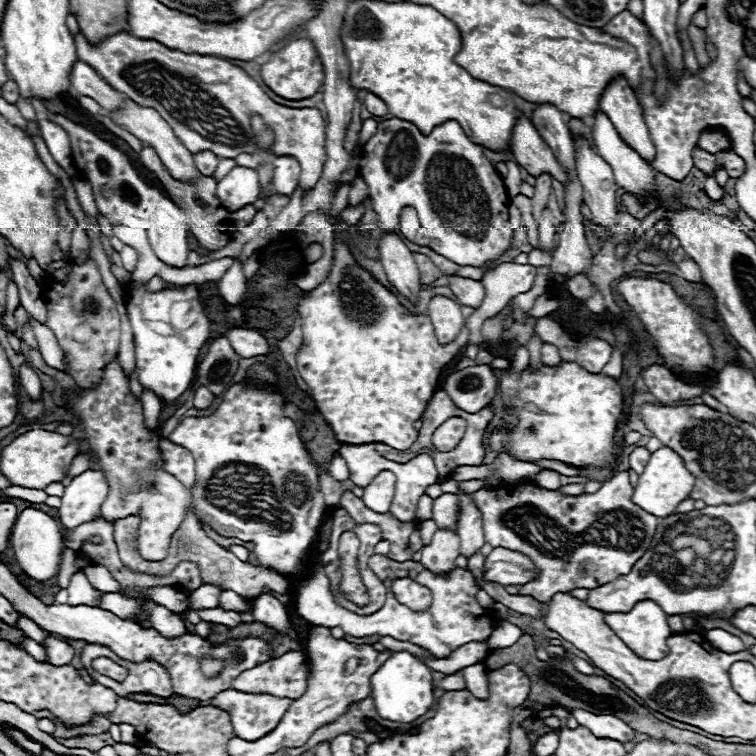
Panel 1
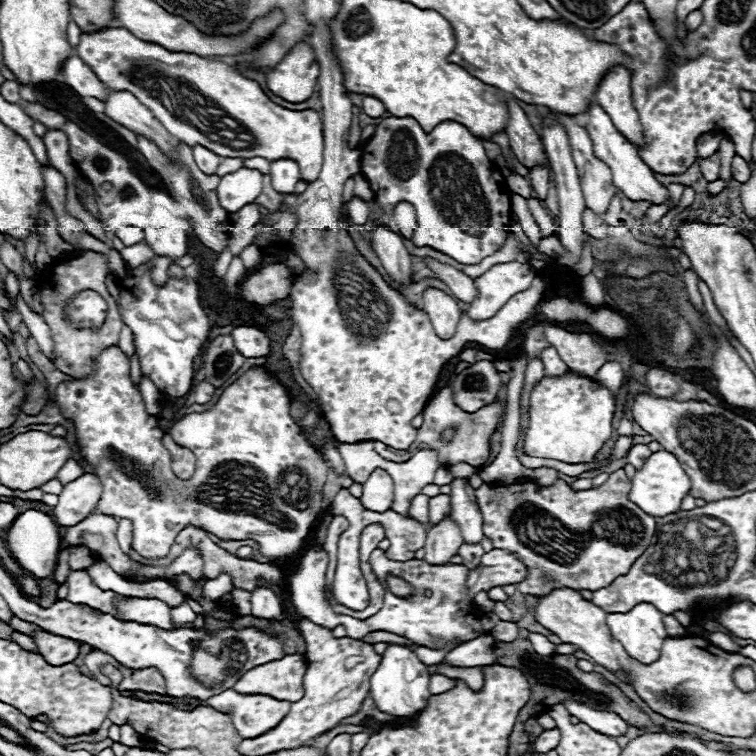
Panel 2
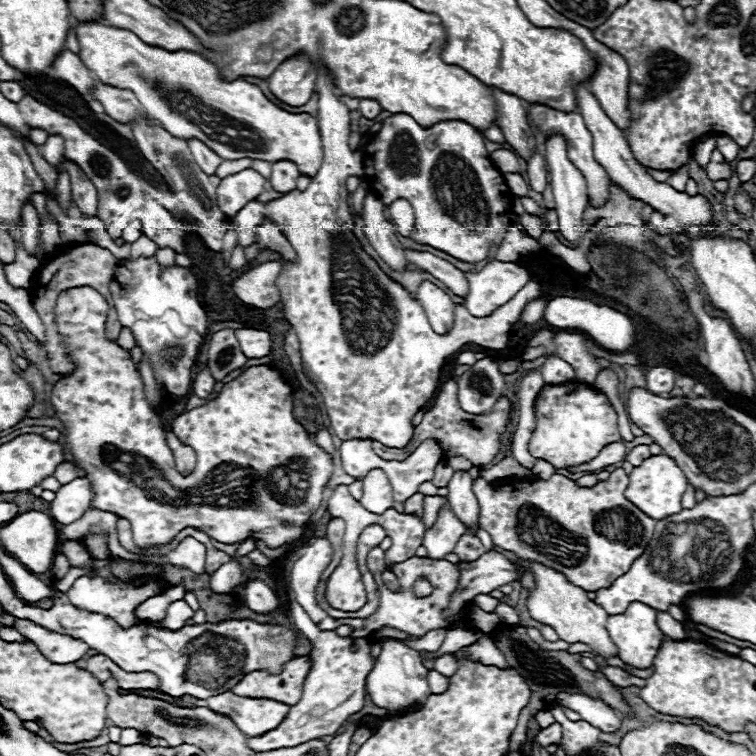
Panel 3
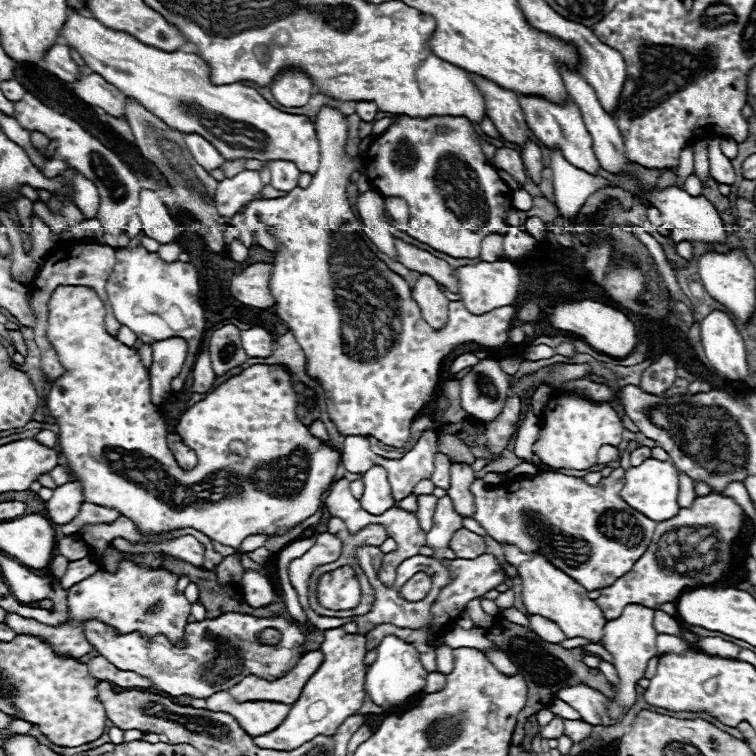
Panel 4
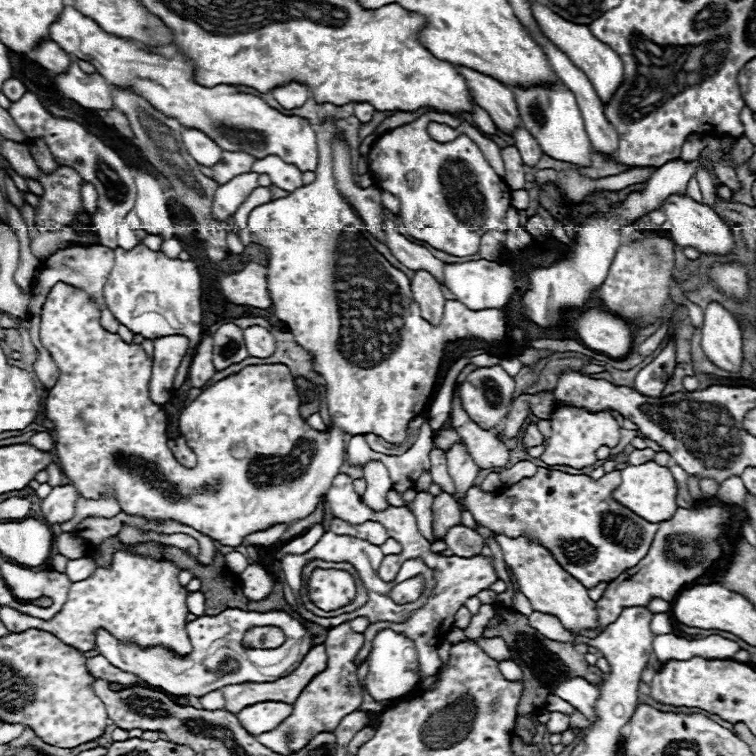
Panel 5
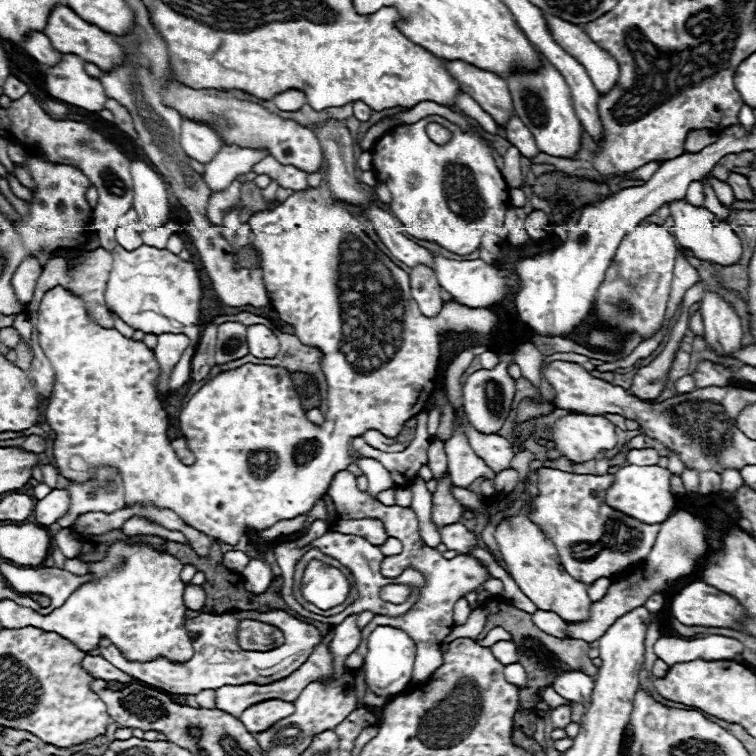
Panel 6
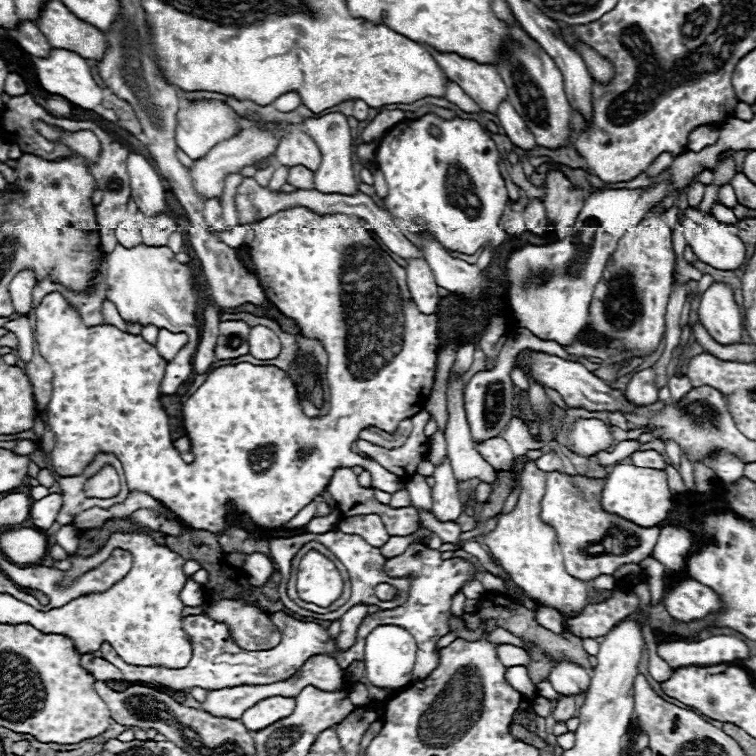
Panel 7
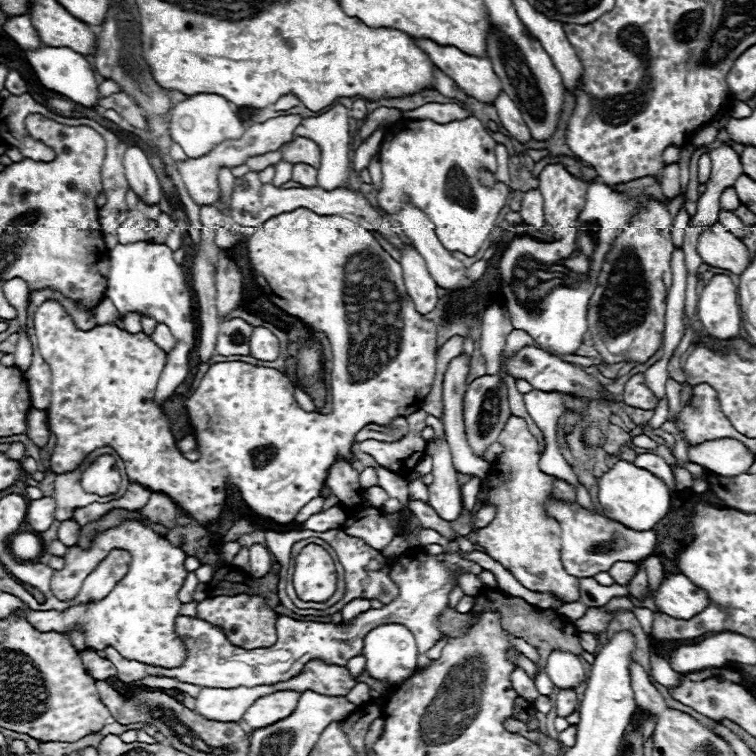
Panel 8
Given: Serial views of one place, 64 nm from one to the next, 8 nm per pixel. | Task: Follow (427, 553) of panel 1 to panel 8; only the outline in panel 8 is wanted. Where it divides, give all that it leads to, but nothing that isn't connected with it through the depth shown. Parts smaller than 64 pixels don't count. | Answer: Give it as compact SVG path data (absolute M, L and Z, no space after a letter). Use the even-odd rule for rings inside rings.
M446 438L428 441L426 455L432 456L434 474L434 482L428 486L428 504L442 520L456 520L462 512L462 494Z

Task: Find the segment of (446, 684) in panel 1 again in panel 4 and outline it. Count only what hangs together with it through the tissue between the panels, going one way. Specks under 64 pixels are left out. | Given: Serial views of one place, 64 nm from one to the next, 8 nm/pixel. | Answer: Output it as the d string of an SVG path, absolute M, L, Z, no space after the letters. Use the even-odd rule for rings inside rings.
M430 672L430 674L426 676L426 686L424 686L424 690L426 690L426 692L438 692L440 688L444 688L444 684L446 684L446 676L444 676L444 674L440 674L440 672Z

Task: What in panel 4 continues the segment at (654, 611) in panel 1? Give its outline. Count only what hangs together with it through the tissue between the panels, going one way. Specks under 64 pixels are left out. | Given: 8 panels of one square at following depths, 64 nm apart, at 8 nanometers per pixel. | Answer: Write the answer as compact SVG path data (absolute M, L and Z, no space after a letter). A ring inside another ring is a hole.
M628 604L620 618L608 620L606 626L604 626L604 638L602 638L600 646L604 646L612 654L612 664L614 664L618 678L620 678L620 684L612 686L614 698L608 698L608 706L606 706L606 712L614 720L614 724L620 722L626 716L630 706L634 706L636 684L644 676L648 660L656 656L656 636L658 636L658 632L654 630L652 620L654 620L652 608L646 608L646 606L640 606L640 604Z

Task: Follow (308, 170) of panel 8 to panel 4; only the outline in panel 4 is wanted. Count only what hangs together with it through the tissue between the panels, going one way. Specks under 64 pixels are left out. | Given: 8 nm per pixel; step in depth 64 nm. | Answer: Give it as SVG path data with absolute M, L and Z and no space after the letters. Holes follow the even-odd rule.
M248 160L248 162L246 162L246 168L262 170L264 166L268 166L268 170L272 172L272 186L274 186L276 190L290 192L292 188L296 188L296 186L298 186L300 170L296 168L296 164L294 164L294 162L286 162L286 160L268 160L268 162Z

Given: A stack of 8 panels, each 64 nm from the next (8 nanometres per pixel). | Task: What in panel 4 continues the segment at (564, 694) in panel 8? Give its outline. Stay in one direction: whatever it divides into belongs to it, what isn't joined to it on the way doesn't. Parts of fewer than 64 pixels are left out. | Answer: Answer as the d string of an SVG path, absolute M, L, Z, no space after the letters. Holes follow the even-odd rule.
M554 716L552 722L548 722L542 730L540 736L542 738L560 738L564 734L564 720L560 716Z

